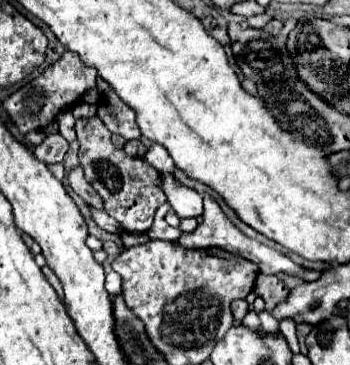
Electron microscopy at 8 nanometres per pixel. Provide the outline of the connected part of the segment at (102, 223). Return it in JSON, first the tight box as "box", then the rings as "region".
{"box":[91,211,123,233],"region":[[[91,211],[93,213],[93,219],[95,219],[95,223],[101,227],[101,229],[105,229],[105,231],[109,231],[109,233],[121,233],[123,229],[121,229],[121,225],[113,219],[113,217],[109,217],[105,211]]]}

